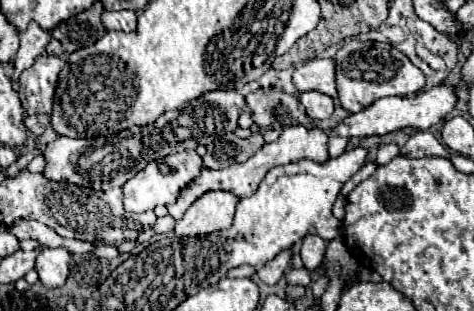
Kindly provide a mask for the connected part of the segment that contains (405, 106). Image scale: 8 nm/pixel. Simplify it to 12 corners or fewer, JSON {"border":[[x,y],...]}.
{"border":[[439,83],[415,97],[385,97],[349,115],[335,133],[387,135],[429,129],[457,103]]}

